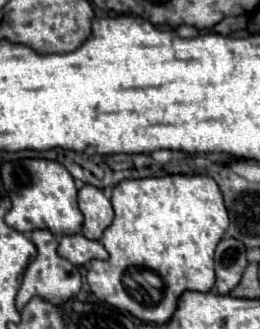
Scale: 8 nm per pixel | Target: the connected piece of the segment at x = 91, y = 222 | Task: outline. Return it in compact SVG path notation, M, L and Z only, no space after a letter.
M85 184L79 190L79 210L85 216L81 234L89 240L101 240L103 232L111 226L115 218L111 202L105 198L105 194L99 188Z

